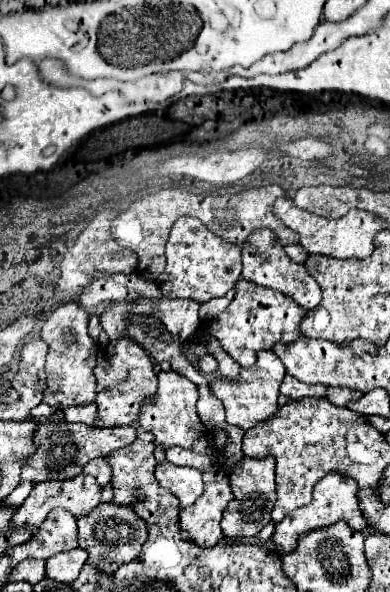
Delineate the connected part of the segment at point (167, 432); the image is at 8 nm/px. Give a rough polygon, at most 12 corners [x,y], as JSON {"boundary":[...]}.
{"boundary":[[161,370],[139,424],[155,446],[193,448],[209,434],[197,386]]}

